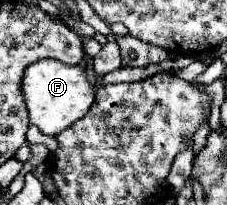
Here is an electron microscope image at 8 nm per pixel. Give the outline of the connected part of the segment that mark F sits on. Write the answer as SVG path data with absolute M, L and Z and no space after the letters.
M41 59L39 63L29 65L23 75L23 97L31 123L37 125L45 135L57 135L87 115L95 101L95 87L89 83L85 67Z

